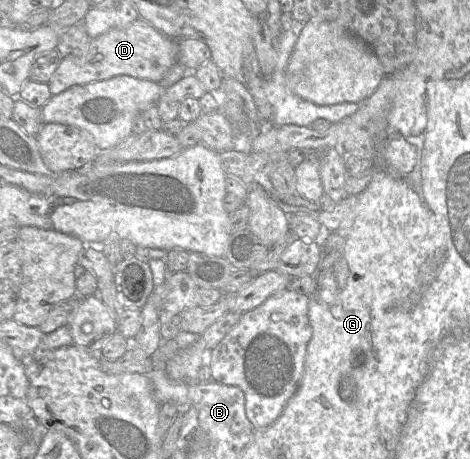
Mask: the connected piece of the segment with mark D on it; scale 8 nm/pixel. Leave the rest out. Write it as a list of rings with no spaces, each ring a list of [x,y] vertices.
[[[139,17],[125,27],[112,28],[92,38],[83,58],[63,57],[48,85],[51,94],[57,95],[74,85],[106,80],[118,75],[159,83],[176,62],[177,40],[164,35]]]

